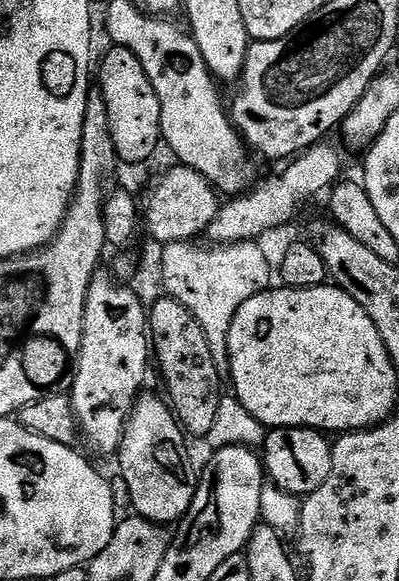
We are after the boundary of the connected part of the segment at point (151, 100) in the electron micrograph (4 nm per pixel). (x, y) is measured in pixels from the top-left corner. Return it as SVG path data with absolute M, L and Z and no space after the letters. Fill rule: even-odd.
M121 45L109 50L104 62L98 65L98 92L106 99L106 115L110 115L110 135L117 158L123 164L125 161L128 165L140 165L150 160L162 145L158 95L154 95L154 87L150 87L150 79L146 79L146 71L142 71L142 63L138 63L134 51L126 51Z

